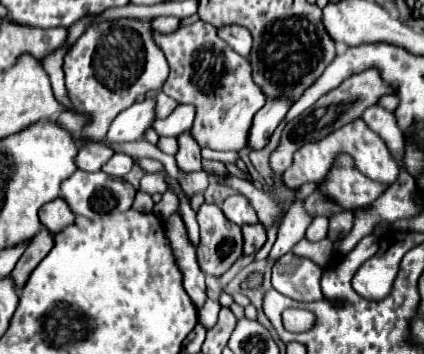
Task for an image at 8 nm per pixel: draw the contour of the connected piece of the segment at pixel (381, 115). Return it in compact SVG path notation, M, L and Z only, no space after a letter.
M369 105L361 119L387 143L393 157L397 161L403 161L403 133L399 131L393 113L383 109L381 105Z

